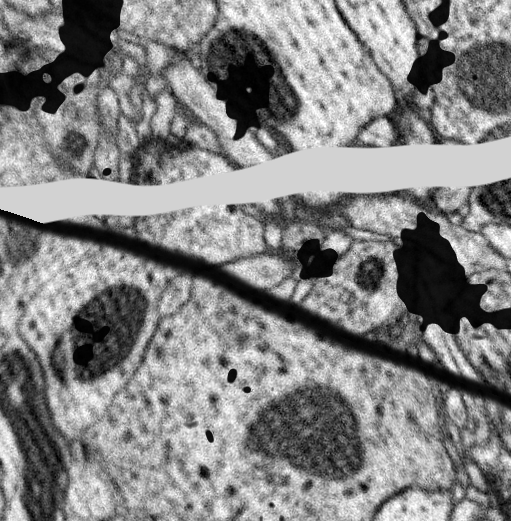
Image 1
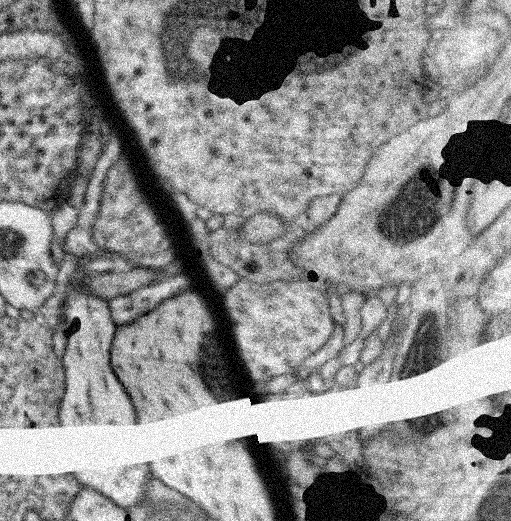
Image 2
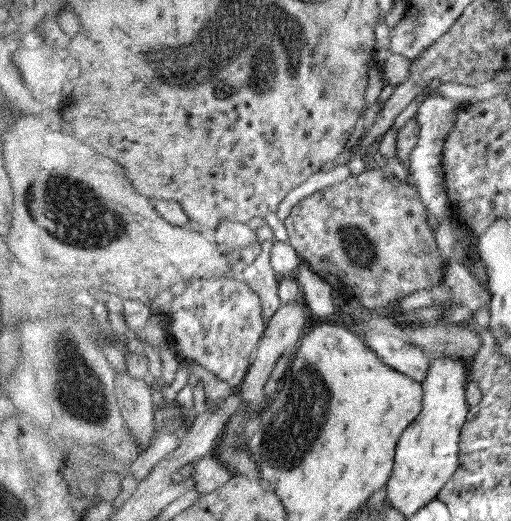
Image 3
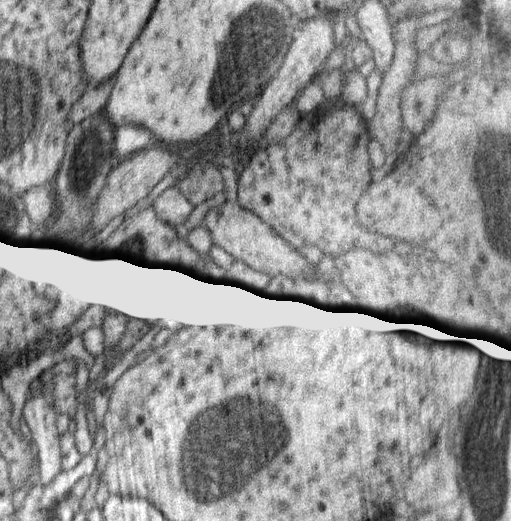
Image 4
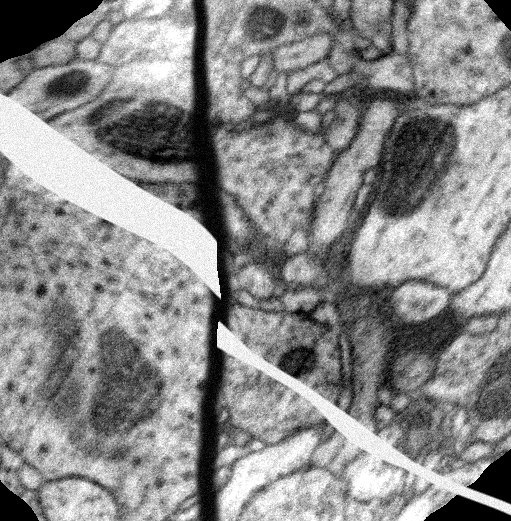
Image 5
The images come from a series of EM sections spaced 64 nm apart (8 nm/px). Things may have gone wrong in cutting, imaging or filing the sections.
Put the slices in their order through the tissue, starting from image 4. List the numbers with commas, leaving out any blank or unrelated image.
4, 1, 5, 3, 2

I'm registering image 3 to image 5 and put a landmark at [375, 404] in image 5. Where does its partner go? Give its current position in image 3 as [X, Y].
[473, 302]

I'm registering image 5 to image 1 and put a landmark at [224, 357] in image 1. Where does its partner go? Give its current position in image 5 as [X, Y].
[167, 285]

